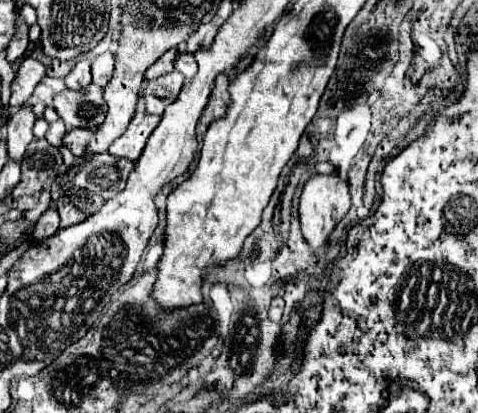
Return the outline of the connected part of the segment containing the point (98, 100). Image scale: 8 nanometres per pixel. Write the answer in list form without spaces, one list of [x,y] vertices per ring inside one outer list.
[[[89,84],[77,92],[65,90],[55,94],[53,106],[67,126],[97,126],[103,122],[107,110],[103,88],[95,84]]]

